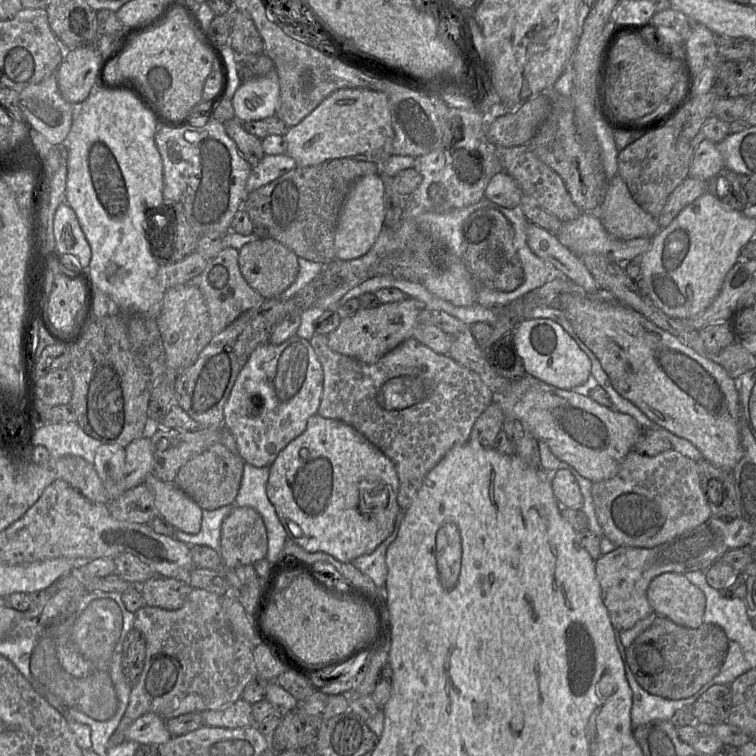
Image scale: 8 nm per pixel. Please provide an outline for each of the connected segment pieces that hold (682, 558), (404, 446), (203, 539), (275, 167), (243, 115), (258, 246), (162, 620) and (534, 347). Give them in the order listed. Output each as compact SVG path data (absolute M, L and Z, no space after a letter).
M712 515L696 528L656 547L619 546L601 555L595 561L595 570L613 627L618 631L630 629L654 612L647 598L647 589L656 576L666 572L685 575L696 570L705 571L727 551L747 546L754 533L755 528L741 517L726 522Z
M315 333L309 342L323 369L323 393L318 413L324 418L336 419L353 427L365 436L373 445L379 448L393 462L399 477L398 504L400 510L406 511L416 498L428 473L452 448L469 441L475 421L493 402L492 390L481 380L477 373L462 366L449 355L435 352L413 337L406 339L397 347L381 356L374 363L363 363L355 358L333 351L328 346L327 335L325 334Z
M229 504L215 510L203 510L201 528L198 533L189 534L175 529L174 537L189 546L203 545L219 552L221 526L234 506L234 504Z
M286 154L265 155L259 164L251 169L246 190L247 192L256 190L296 167L298 167L296 161Z
M275 68L262 78L242 82L232 98L235 118L243 123L275 116L279 96L279 77Z
M270 237L246 243L238 250L238 264L248 285L265 299L273 299L282 294L296 280L299 271L298 256Z
M192 588L187 596L182 607L176 610L166 610L163 608L144 605L139 610L134 613L134 628L139 630L145 637L146 641L146 657L143 670L137 677L136 682L132 685L129 703L127 709L116 729L112 734L109 747L120 744L125 740L125 731L127 728L140 716L146 713L155 713L164 720L168 720L182 714L187 714L191 712L202 712L205 710L219 710L222 709L241 698L242 692L245 686L250 682L250 680L257 674L257 669L253 656L253 648L249 647L247 643L244 643L241 638L238 638L229 625L229 622L225 616L222 609L221 596L214 594L212 592L206 591L200 588Z
M549 318L525 319L516 326L512 334L527 375L564 390L582 390L589 385L591 377L589 357L554 320Z

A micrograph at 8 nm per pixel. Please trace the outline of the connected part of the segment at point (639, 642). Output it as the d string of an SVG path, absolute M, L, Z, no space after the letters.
M658 615L626 648L626 659L643 689L666 699L680 700L693 696L719 674L728 646L727 635L716 625L688 628Z

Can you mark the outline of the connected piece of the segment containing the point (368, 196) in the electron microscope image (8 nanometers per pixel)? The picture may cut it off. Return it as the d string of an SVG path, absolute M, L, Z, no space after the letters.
M368 174L357 179L351 186L341 207L334 238L335 257L340 260L358 258L372 247L385 219L385 183L379 174Z

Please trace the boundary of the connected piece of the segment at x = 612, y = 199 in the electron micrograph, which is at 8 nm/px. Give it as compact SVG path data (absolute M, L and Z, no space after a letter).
M620 174L607 180L598 217L610 235L622 240L652 238L660 230L658 220L636 203Z

